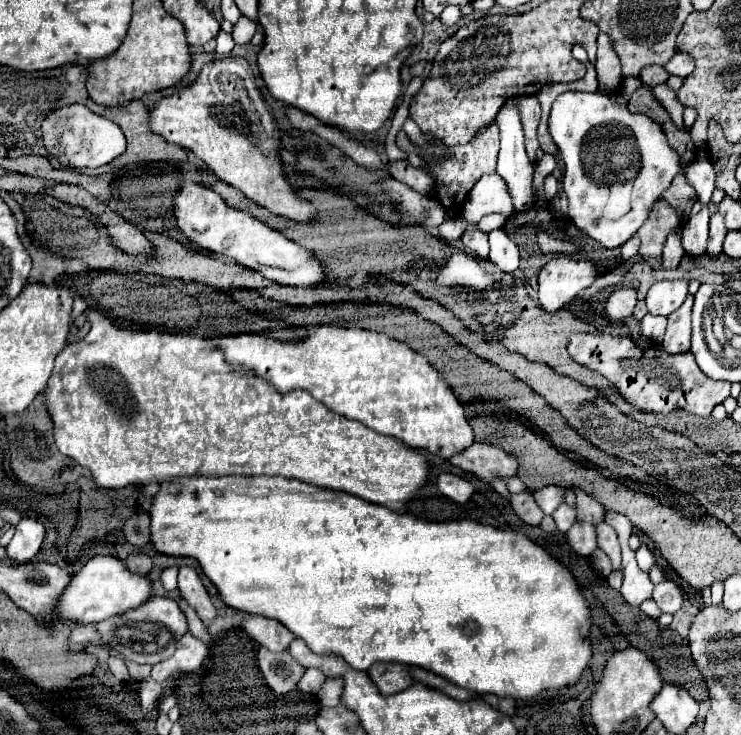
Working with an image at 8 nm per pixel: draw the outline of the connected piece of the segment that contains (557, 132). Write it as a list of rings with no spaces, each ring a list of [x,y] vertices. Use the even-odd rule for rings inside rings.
[[[600,91],[562,93],[552,105],[548,131],[566,165],[562,187],[568,197],[568,217],[588,237],[608,249],[624,245],[644,225],[660,193],[670,187],[678,173],[684,173],[686,181],[696,189],[702,209],[682,227],[682,245],[688,255],[704,255],[710,219],[708,201],[714,191],[714,167],[708,159],[694,159],[682,165],[658,121],[644,113],[630,113],[620,95],[604,95]],[[622,187],[628,191],[632,217],[622,217]]]

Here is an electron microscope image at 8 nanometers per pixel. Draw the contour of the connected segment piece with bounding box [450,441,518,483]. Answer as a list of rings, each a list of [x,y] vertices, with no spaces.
[[[474,441],[468,449],[456,453],[450,459],[450,463],[458,465],[462,471],[480,475],[488,483],[492,481],[494,475],[508,479],[510,475],[516,475],[518,469],[518,463],[510,459],[510,455],[506,455],[502,449],[480,441]]]

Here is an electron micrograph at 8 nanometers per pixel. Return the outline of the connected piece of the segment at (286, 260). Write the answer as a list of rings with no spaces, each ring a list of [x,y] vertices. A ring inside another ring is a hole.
[[[184,183],[174,203],[174,215],[178,219],[178,227],[190,241],[194,241],[202,249],[226,255],[244,267],[256,269],[270,281],[298,287],[310,287],[326,281],[324,269],[310,251],[286,239],[282,233],[270,229],[258,219],[250,217],[248,213],[228,207],[220,195],[200,183]]]

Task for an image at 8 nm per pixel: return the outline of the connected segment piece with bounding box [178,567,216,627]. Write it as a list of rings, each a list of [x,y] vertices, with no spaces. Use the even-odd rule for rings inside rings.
[[[180,567],[178,591],[190,603],[190,607],[196,609],[196,613],[202,619],[204,627],[208,627],[212,623],[212,619],[216,617],[216,609],[214,609],[212,599],[210,599],[208,591],[206,591],[206,587],[204,587],[204,583],[198,577],[194,567]]]

